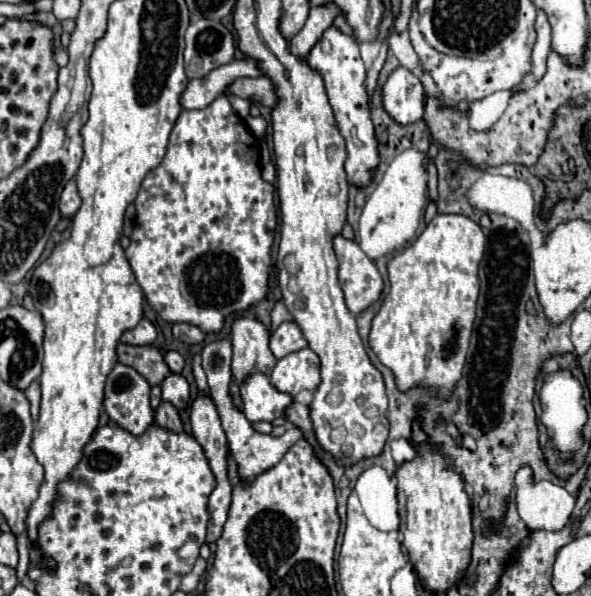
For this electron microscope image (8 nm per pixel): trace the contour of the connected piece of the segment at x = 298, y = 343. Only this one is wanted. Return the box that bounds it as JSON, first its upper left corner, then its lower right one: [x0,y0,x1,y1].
[270,322,308,360]

